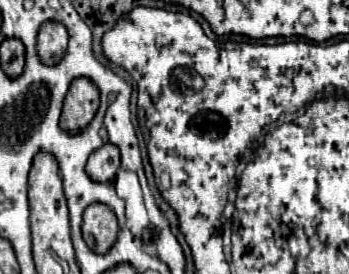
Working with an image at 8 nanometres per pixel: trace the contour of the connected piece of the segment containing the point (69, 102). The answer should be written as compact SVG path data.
M75 79L65 95L61 129L67 133L77 133L87 127L99 109L99 89L89 79Z

